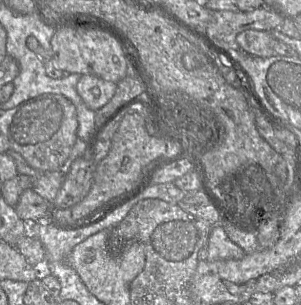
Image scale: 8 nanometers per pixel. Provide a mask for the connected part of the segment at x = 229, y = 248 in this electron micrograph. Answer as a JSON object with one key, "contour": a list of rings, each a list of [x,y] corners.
{"contour":[[[221,224],[214,225],[206,242],[200,249],[198,260],[209,262],[219,260],[238,260],[245,256],[241,247],[229,239]]]}

